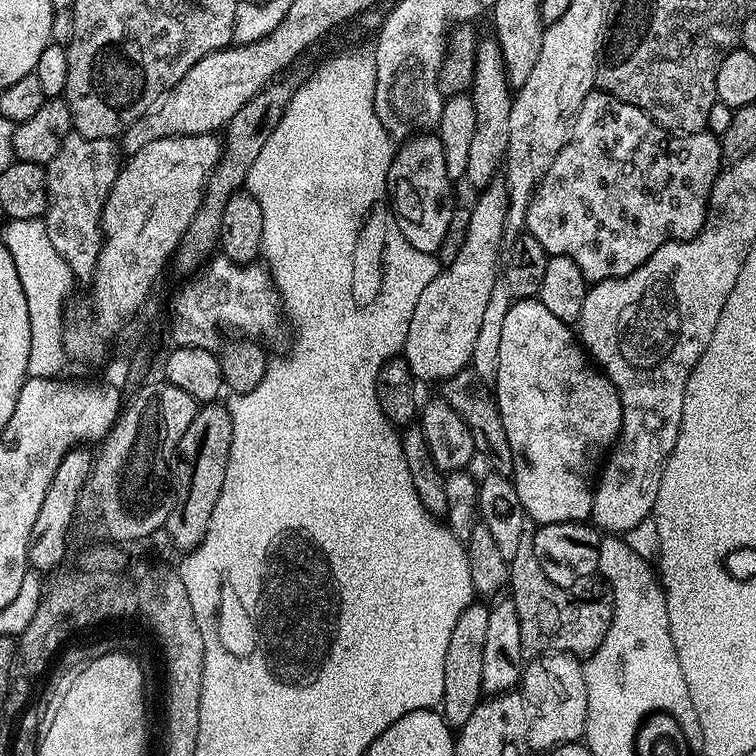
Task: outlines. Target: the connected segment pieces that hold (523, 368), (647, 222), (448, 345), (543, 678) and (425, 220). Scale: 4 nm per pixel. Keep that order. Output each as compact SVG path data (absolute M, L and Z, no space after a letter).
M539 299L517 300L506 314L502 343L498 346L494 395L508 444L516 459L514 483L525 513L531 519L533 516L537 525L587 521L592 514L594 491L591 472L597 471L596 459L611 449L620 434L624 417L622 402L612 381L599 367L590 363L573 329L554 318L554 314L550 314L550 310L546 310Z
M594 90L582 102L580 113L576 116L576 122L572 125L572 134L569 136L566 146L554 159L549 162L548 168L540 177L532 197L528 203L528 213L524 216L527 235L538 238L549 256L565 256L570 258L582 270L585 280L595 282L597 280L616 280L620 276L630 274L638 270L654 254L654 250L668 244L671 240L692 240L704 228L704 220L708 217L708 199L712 193L714 182L722 171L724 155L720 149L720 137L712 135L705 130L702 132L689 132L687 134L673 134L662 125L656 123L638 106L630 106L619 100L617 96L609 96L603 90Z
M493 182L477 196L480 197L477 198L476 204L471 205L470 230L466 230L466 242L462 242L458 258L443 265L434 282L430 282L430 286L422 290L422 298L418 298L418 306L414 306L414 318L410 318L410 330L406 334L402 356L408 361L412 375L420 382L424 380L443 382L471 365L478 329L486 306L490 302L490 294L498 282L498 265L502 260L500 247L504 244L504 236L506 237L508 194L503 183Z
M570 652L536 654L525 663L522 695L528 705L528 747L547 753L559 744L575 744L584 735L588 717L583 663Z
M417 134L395 149L388 171L390 207L396 215L398 230L414 246L414 250L439 253L442 238L446 238L446 226L450 226L452 187L454 181L447 176L446 159L442 142L436 134Z

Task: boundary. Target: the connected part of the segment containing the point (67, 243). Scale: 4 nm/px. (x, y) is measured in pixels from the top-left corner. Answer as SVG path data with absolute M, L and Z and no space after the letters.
M73 134L62 142L58 154L46 166L48 177L46 186L48 187L48 205L42 217L44 224L48 227L50 242L54 242L54 250L66 258L66 266L70 266L73 277L91 277L96 271L96 259L100 253L102 243L102 233L100 230L100 215L104 209L104 203L108 197L108 191L114 186L116 176L122 167L122 156L111 139L95 140L86 138L79 134Z

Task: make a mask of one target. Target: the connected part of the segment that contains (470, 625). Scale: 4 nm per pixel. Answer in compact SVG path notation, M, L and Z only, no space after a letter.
M479 602L469 604L458 618L458 626L454 626L454 634L450 634L450 650L446 650L442 715L448 727L453 730L470 722L470 714L474 714L482 699L482 654L486 647L488 614L489 609L483 608Z

